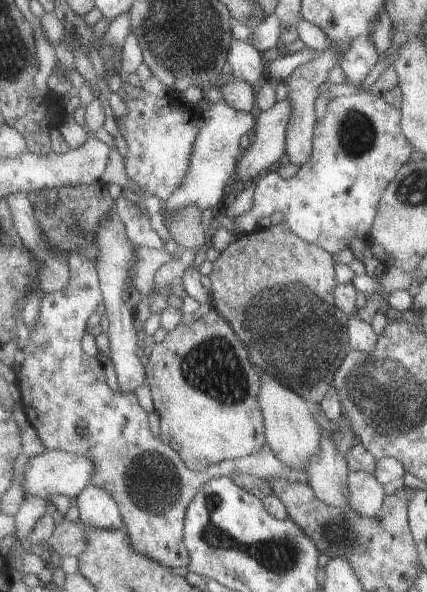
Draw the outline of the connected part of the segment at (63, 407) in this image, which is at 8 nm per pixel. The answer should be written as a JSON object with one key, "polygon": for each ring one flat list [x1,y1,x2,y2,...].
{"polygon":[[78,251,74,254,69,254,69,267,71,270,70,280,68,284,57,291,52,291,51,293,41,294,40,311,38,315,38,320,36,327,33,332,30,332,28,337,27,345,24,347,23,352,25,354,25,359,21,364,19,369,16,385,19,387,21,392,20,396,20,406,24,410,27,418,27,422,35,429,35,432,44,446,44,451,66,451,69,453,76,453,77,455,84,455,88,460,92,460,94,464,94,472,92,472,92,483,95,486,103,486,107,492,115,498,115,501,120,507,125,525,127,526,128,535,131,536,132,546,144,556,153,558,157,560,160,564,170,568,176,568,176,566,188,566,191,561,191,556,184,542,184,531,185,531,185,519,187,516,187,510,190,506,192,500,195,499,196,494,200,492,200,489,209,481,216,477,230,477,231,475,247,474,256,475,263,479,269,479,270,477,276,477,278,479,286,479,295,483,308,483,311,479,310,472,306,469,295,469,294,467,289,467,280,457,276,456,276,453,272,450,272,447,268,444,264,445,259,451,254,454,240,457,237,459,223,460,222,463,214,463,211,467,208,467,203,471,195,471,188,468,188,465,182,460,179,452,176,452,170,445,167,445,162,439,158,440,152,432,150,432,150,422,148,422,148,412,144,412,144,408,140,406,138,398,134,393,128,393,124,395,118,391,110,390,110,386,106,384,106,372,104,372,104,366,102,362,98,360,98,356,90,356,86,354,83,349,83,338,89,332,88,320,90,316,96,312,96,308,103,302,103,292,101,288,101,280,99,279,99,272,97,270,97,264,90,260,86,255,78,254]]}

